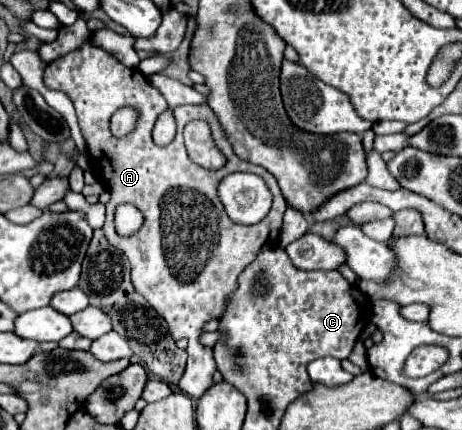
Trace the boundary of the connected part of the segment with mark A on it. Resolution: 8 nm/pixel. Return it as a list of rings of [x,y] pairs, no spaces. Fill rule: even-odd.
[[[92,42],[50,62],[44,72],[44,84],[50,90],[66,92],[74,102],[78,124],[88,146],[90,168],[94,168],[94,174],[98,174],[100,182],[110,192],[104,224],[106,240],[128,258],[136,292],[140,292],[158,316],[166,320],[170,336],[188,338],[188,366],[178,388],[192,400],[198,400],[214,384],[212,376],[216,372],[212,350],[199,343],[202,324],[220,318],[226,296],[236,288],[240,270],[258,256],[268,238],[272,240],[272,246],[278,244],[284,198],[276,178],[264,168],[252,166],[232,154],[218,118],[206,104],[178,106],[178,116],[174,116],[178,126],[174,142],[164,148],[156,146],[152,142],[152,128],[158,116],[168,108],[164,96],[150,86],[142,72],[126,68],[112,58],[112,54],[96,48]],[[128,106],[140,114],[138,122],[128,136],[116,138],[110,130],[110,118],[116,110]],[[192,120],[204,120],[212,126],[214,144],[226,156],[222,170],[204,170],[186,158],[182,130]],[[230,172],[252,172],[268,184],[274,202],[262,222],[254,226],[238,226],[224,214],[224,206],[216,198],[216,184]],[[122,202],[134,204],[146,218],[142,230],[132,238],[120,238],[114,230],[114,208]]]

